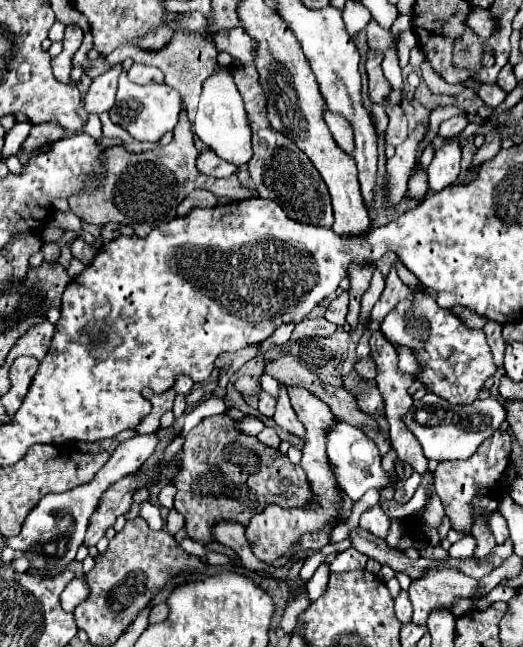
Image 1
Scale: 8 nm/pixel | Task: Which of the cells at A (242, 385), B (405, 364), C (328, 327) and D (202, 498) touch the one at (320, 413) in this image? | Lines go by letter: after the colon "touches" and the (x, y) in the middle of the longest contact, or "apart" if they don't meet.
A: apart
B: apart
C: apart
D: touches (288, 507)

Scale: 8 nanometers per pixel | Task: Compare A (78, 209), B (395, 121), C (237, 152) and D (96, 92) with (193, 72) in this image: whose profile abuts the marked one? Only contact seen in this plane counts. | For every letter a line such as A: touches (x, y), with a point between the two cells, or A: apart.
A: touches (187, 115)
B: apart
C: touches (200, 90)
D: touches (118, 63)

